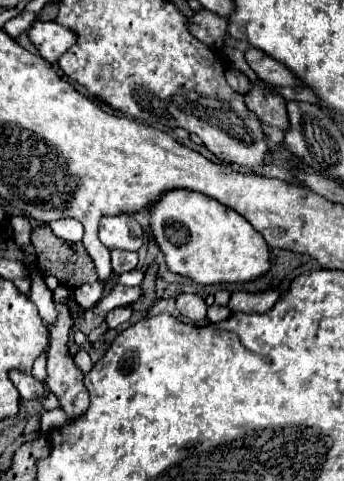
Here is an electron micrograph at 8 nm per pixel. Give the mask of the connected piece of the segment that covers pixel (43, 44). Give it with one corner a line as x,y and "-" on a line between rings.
36,22
28,30
30,42
38,48
40,56
54,64
62,52
74,44
74,30
66,30
58,22

